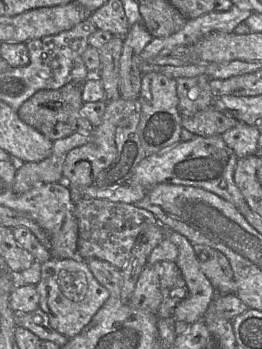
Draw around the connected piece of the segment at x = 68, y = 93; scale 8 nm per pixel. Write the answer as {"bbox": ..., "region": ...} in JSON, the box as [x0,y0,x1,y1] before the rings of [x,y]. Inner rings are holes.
{"bbox":[17,82,94,141],"region":[[[81,82],[68,83],[56,90],[39,90],[19,107],[17,114],[23,122],[52,141],[65,138],[74,133],[91,134],[94,127],[80,112],[84,103],[82,90],[83,83]]]}

